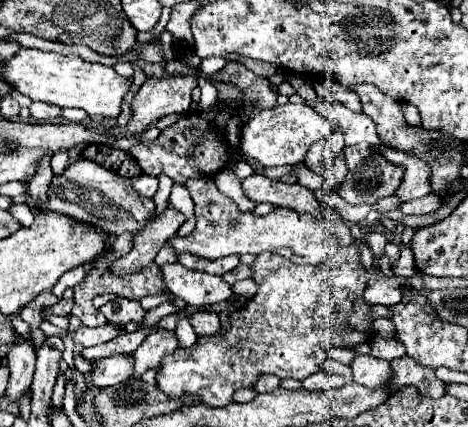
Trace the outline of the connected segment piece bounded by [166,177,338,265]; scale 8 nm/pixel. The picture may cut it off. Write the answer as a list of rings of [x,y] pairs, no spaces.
[[[210,177],[192,179],[188,181],[186,187],[194,199],[196,227],[186,237],[176,235],[166,241],[176,251],[176,255],[192,253],[204,259],[220,259],[232,253],[258,255],[262,251],[270,251],[286,257],[292,263],[316,265],[338,251],[338,245],[332,239],[334,227],[330,223],[318,223],[316,219],[312,219],[312,215],[300,215],[292,209],[280,209],[280,207],[268,213],[266,217],[260,217],[256,213],[240,213],[236,209],[236,203],[226,195],[222,195],[214,179]]]

